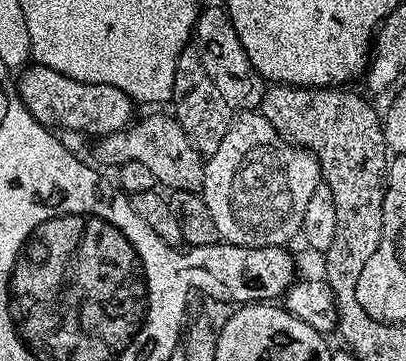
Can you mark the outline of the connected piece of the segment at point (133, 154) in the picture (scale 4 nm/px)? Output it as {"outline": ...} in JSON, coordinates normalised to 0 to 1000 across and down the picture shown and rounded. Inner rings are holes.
{"outline":[[[419,313],[372,316],[365,327],[325,335],[320,349],[298,355],[276,371],[256,371],[234,404],[232,446],[246,463],[276,460],[291,465],[318,446],[357,454],[377,476],[384,507],[394,518],[411,515],[424,526],[498,529],[502,429],[475,410],[466,377],[446,355],[446,343]],[[254,457],[254,460],[251,460]]]}

